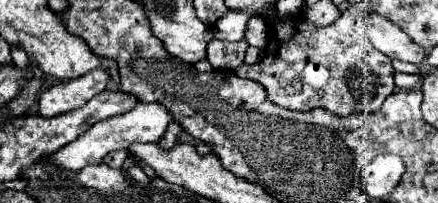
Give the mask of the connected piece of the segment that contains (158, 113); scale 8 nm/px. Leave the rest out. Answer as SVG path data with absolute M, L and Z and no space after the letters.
M137 103L131 111L109 117L105 121L99 121L97 125L93 125L89 131L85 131L83 135L79 135L73 143L65 145L61 151L53 153L51 161L53 165L61 167L61 169L69 169L69 171L79 171L85 165L91 163L101 163L103 157L111 151L117 149L127 149L133 141L141 141L141 143L149 143L149 141L159 141L165 137L169 125L175 121L175 117L171 115L169 109L165 109L165 105L159 103Z

